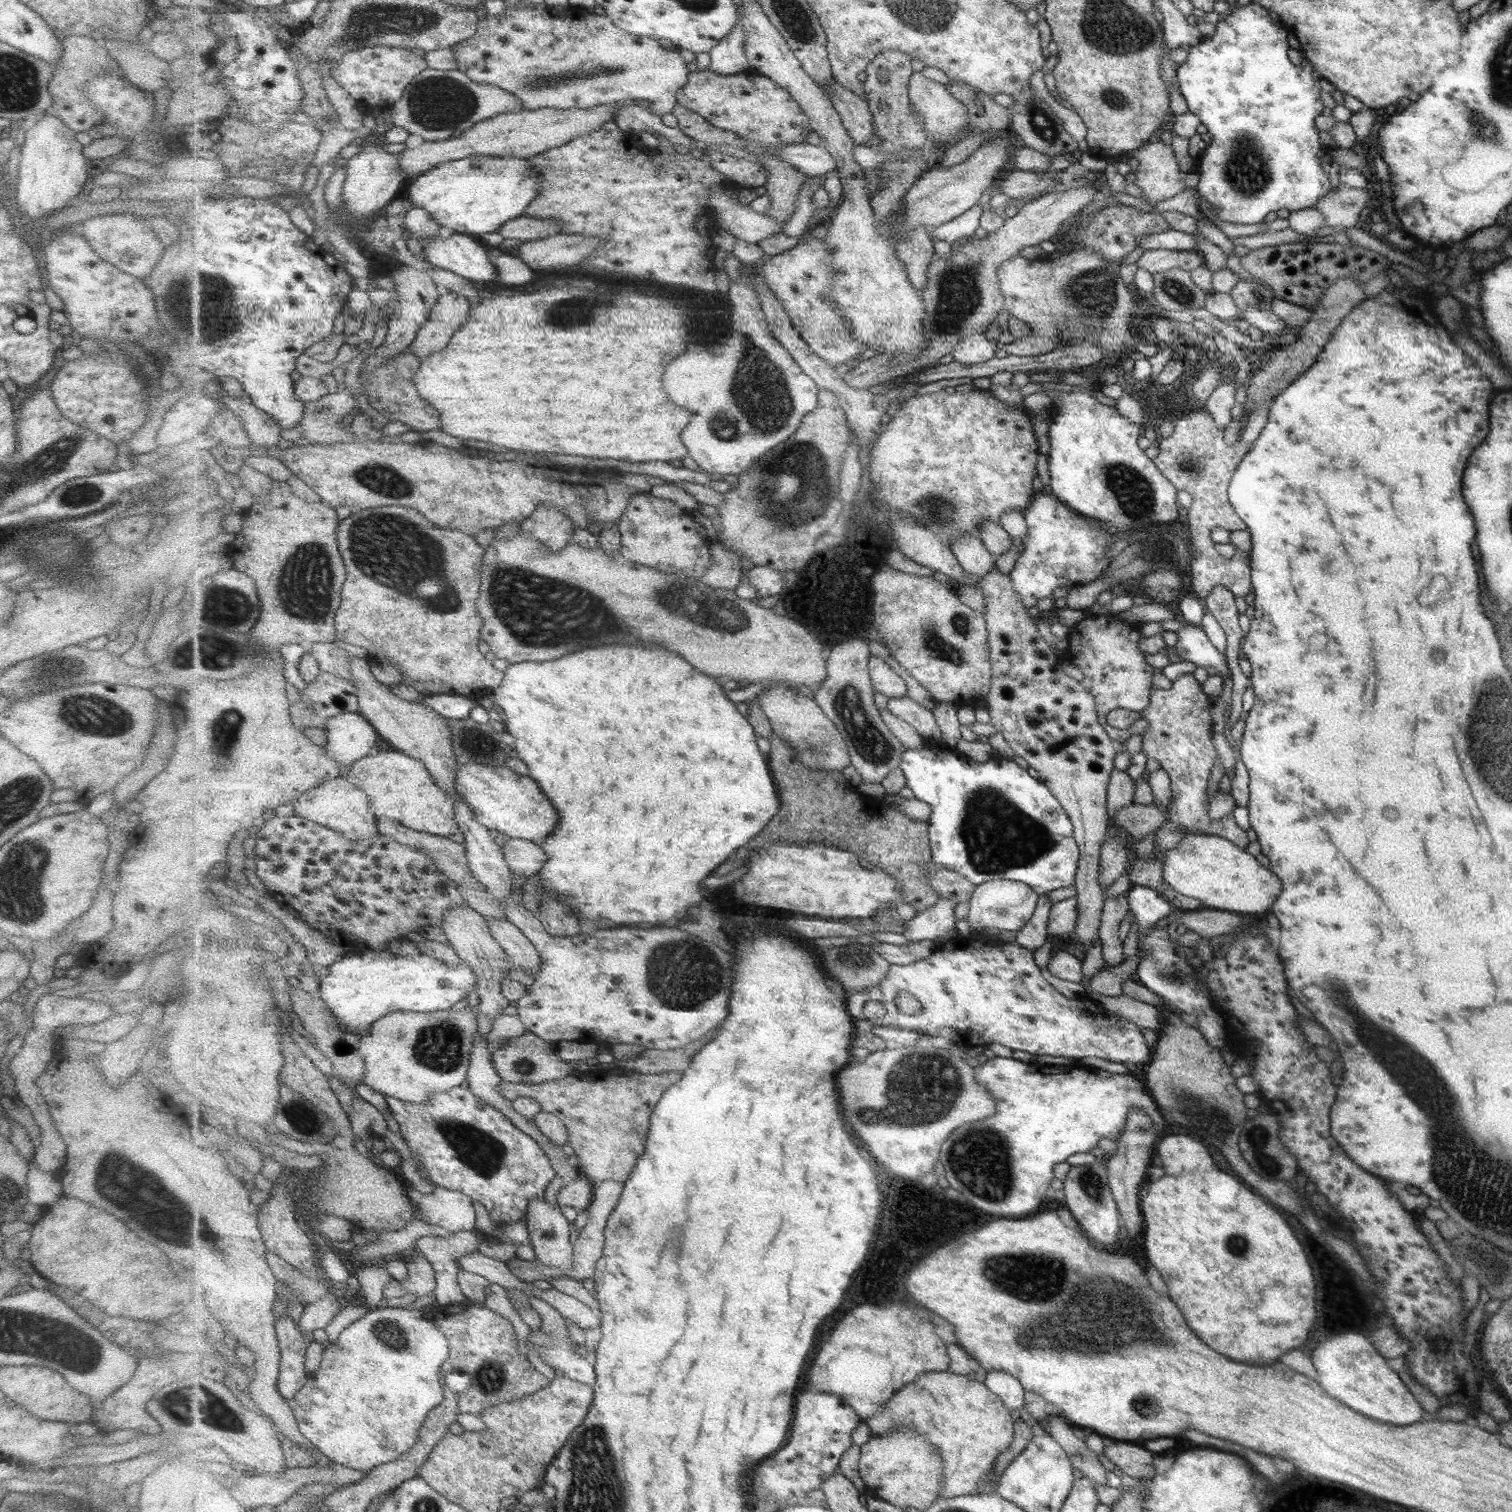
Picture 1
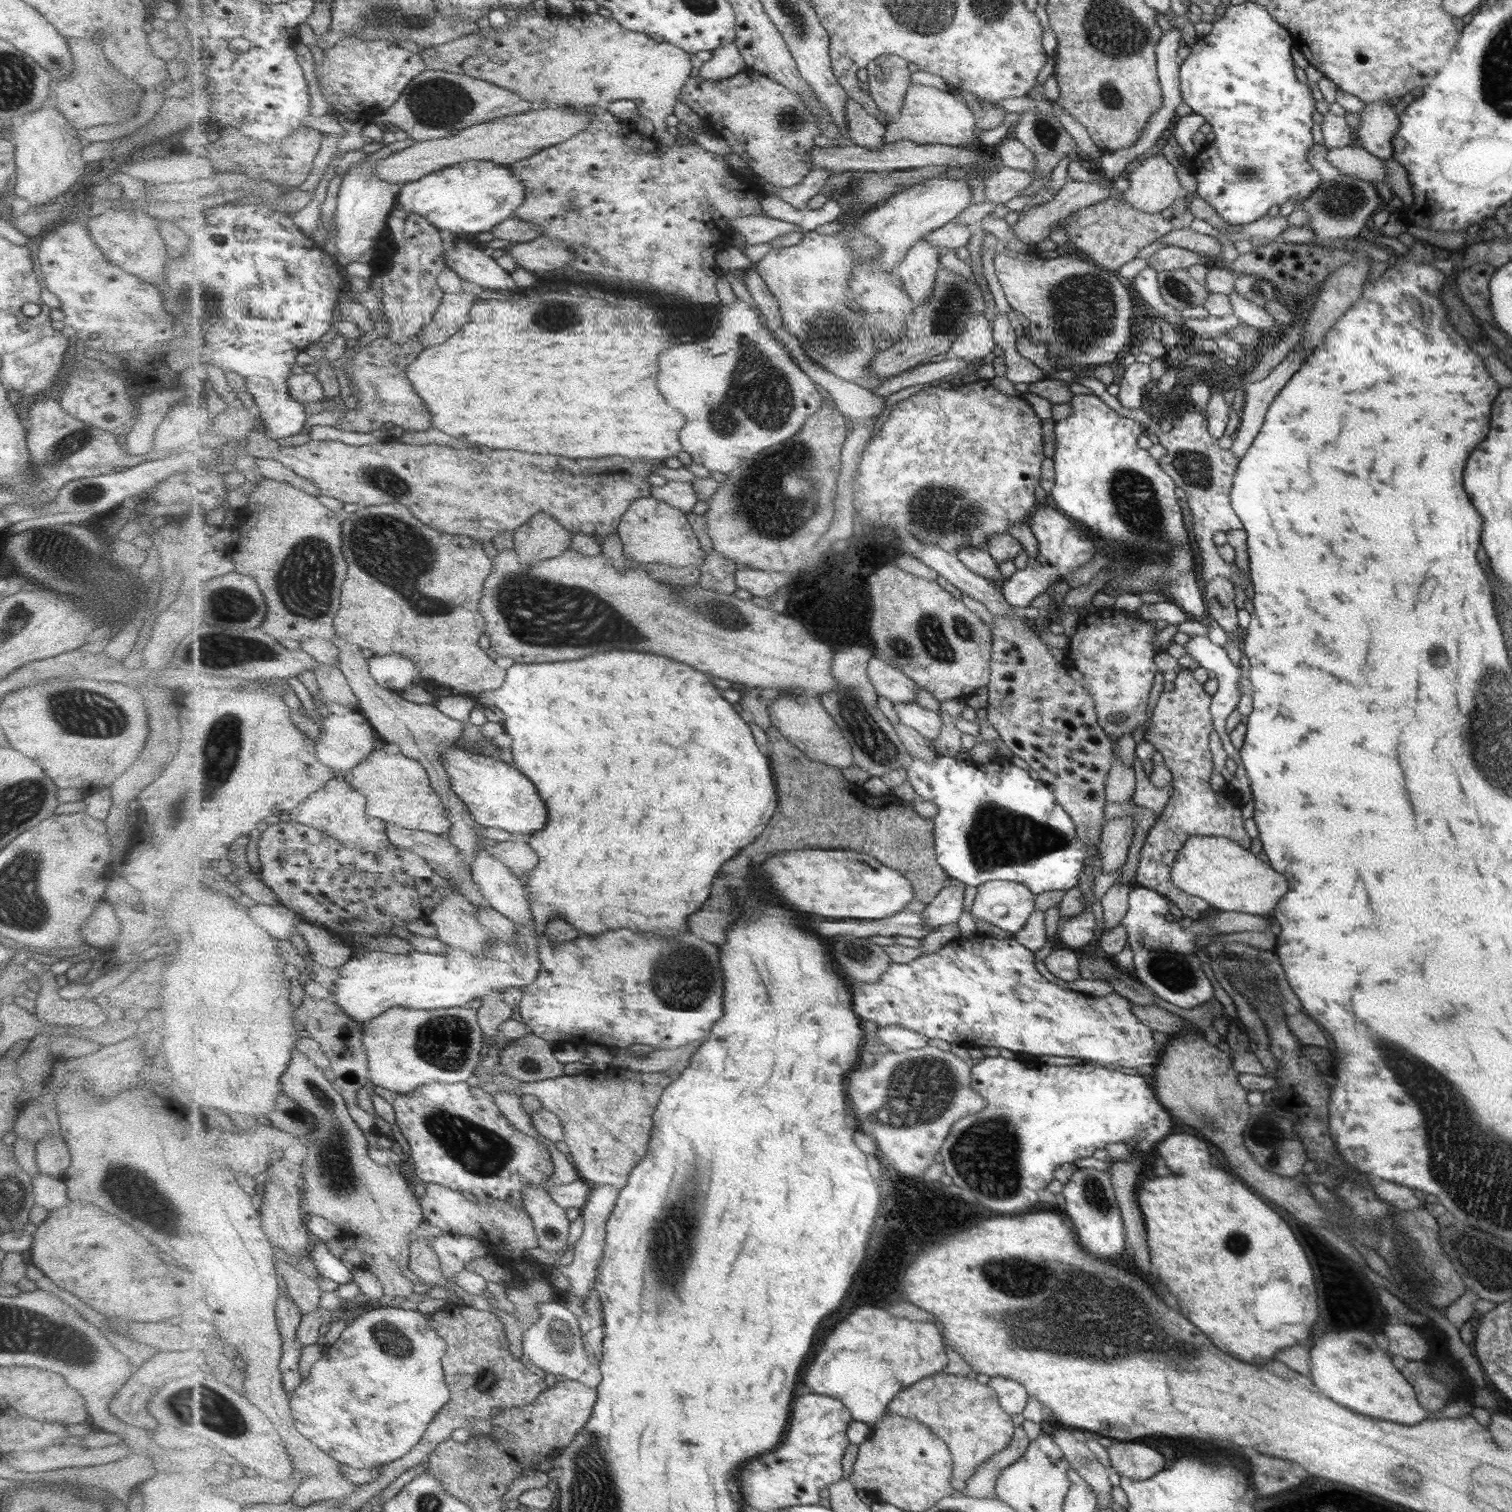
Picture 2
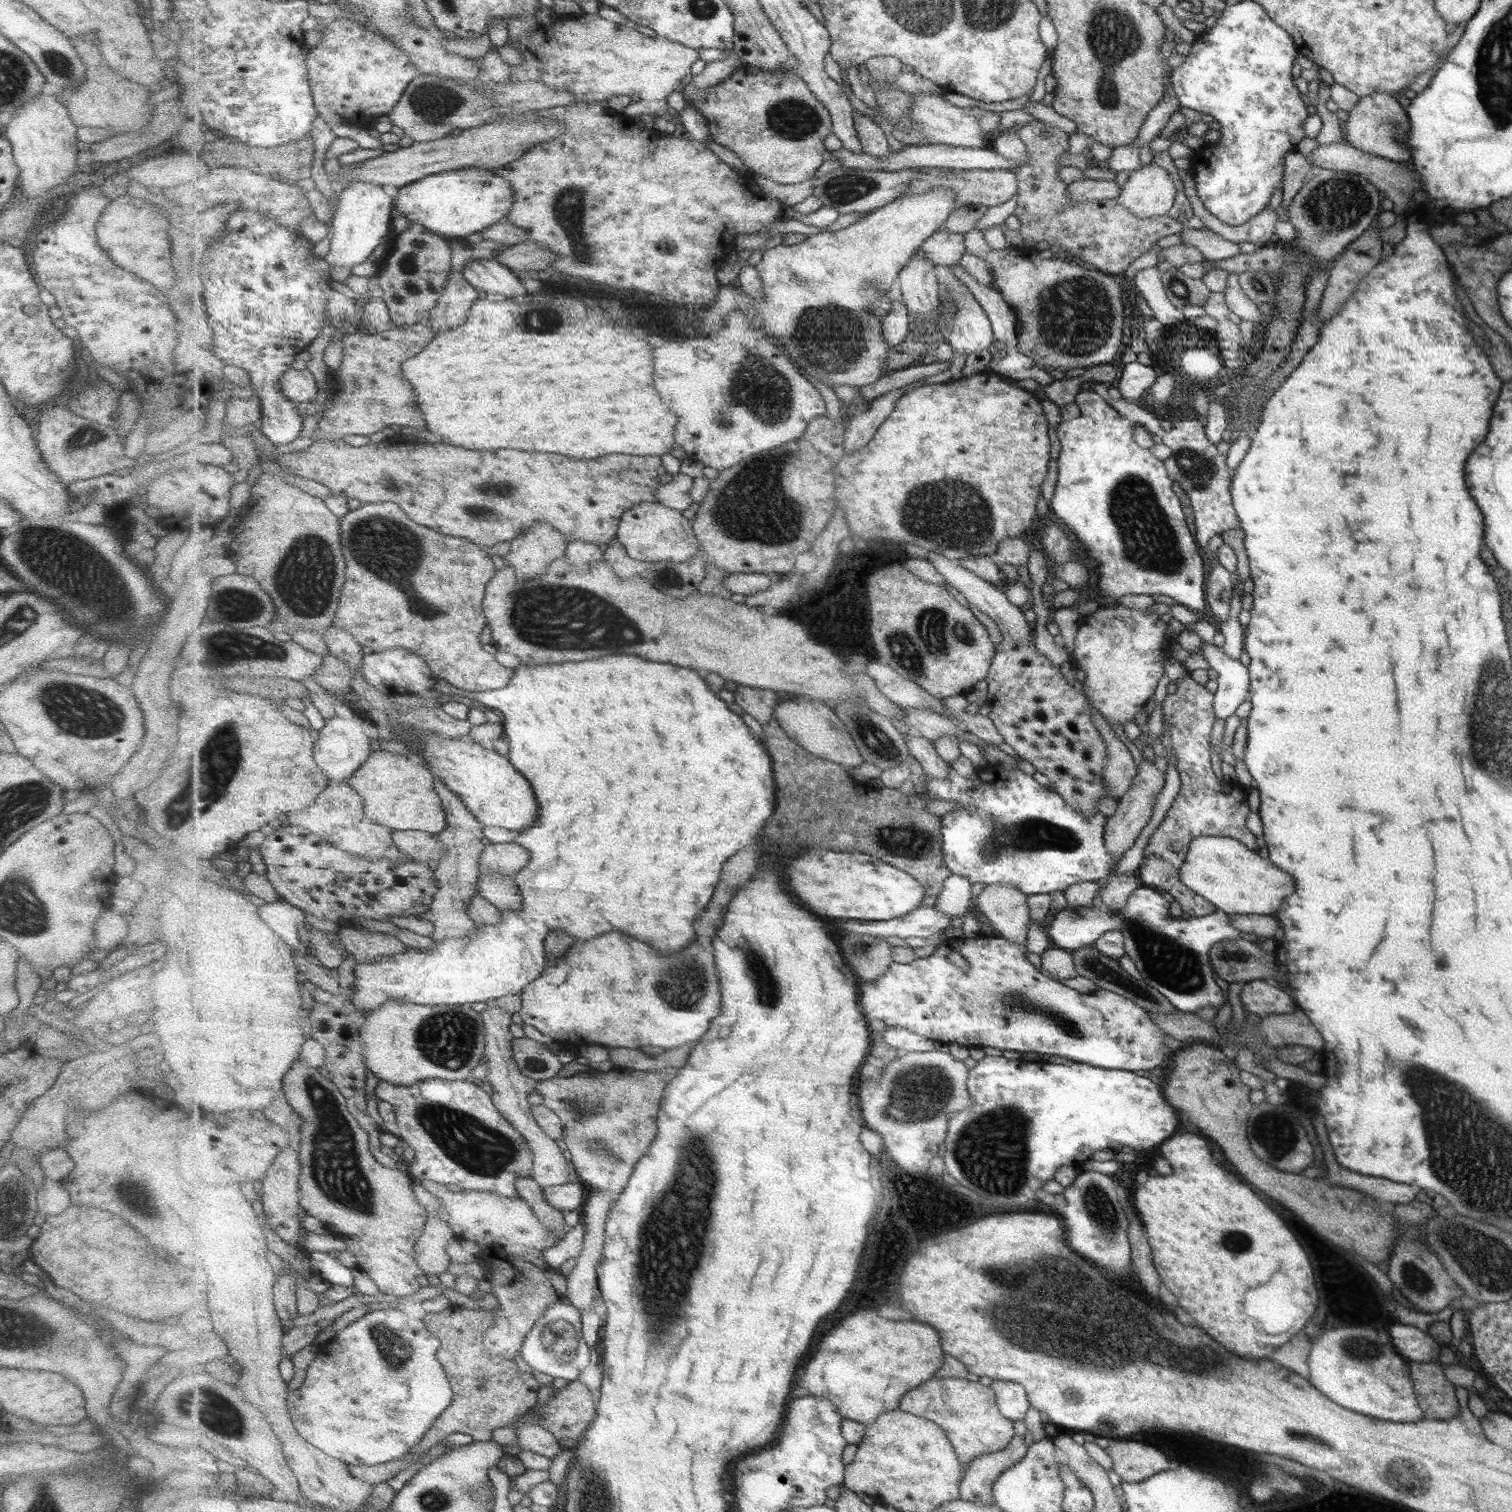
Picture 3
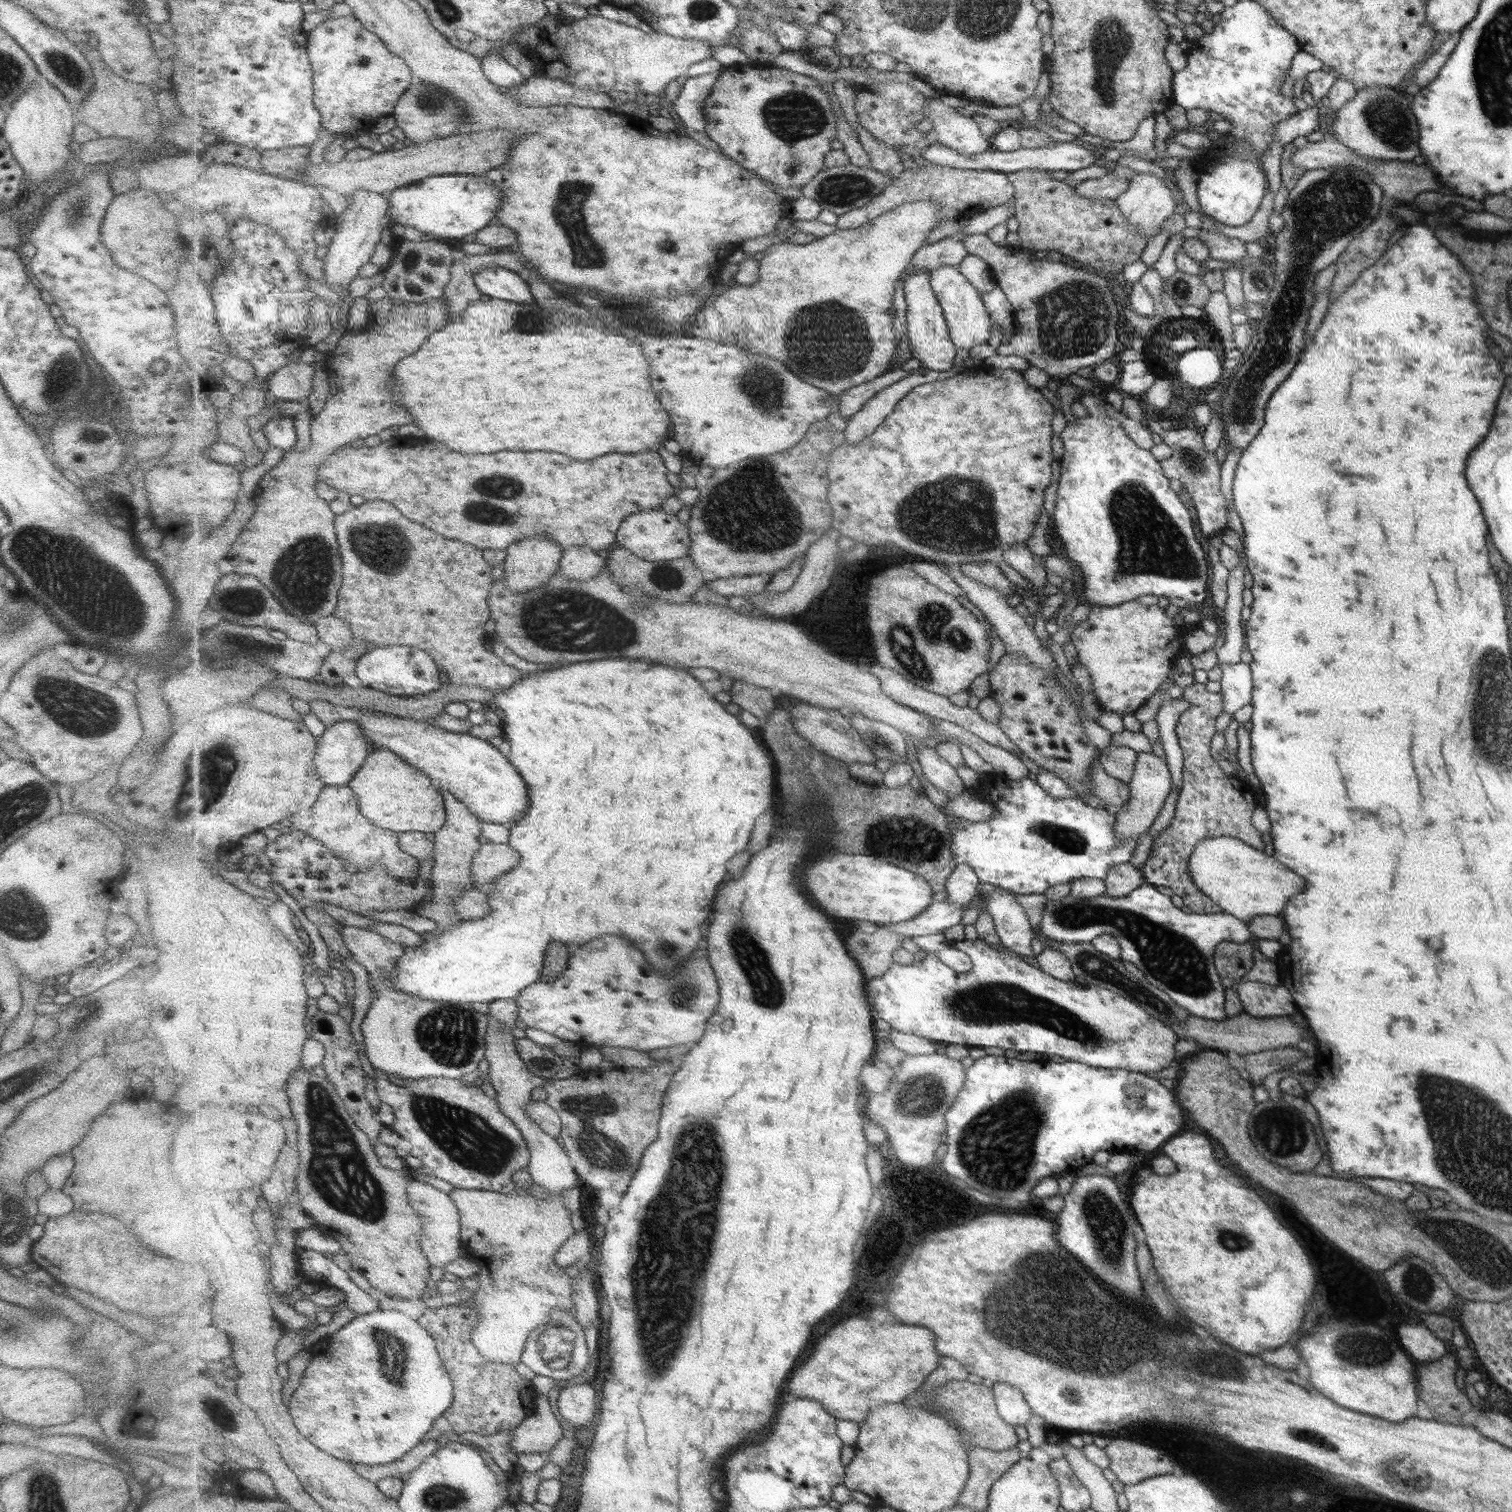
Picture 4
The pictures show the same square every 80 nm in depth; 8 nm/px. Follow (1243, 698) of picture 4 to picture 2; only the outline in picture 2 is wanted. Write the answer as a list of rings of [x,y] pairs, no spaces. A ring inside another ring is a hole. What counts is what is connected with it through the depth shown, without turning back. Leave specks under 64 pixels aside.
[[[1189,635],[1189,639],[1182,646],[1184,654],[1193,658],[1193,660],[1199,663],[1201,668],[1213,672],[1215,678],[1218,680],[1217,691],[1214,695],[1211,695],[1211,718],[1214,718],[1214,729],[1221,740],[1222,748],[1224,749],[1227,759],[1232,760],[1236,765],[1241,764],[1238,750],[1233,748],[1233,745],[1229,741],[1227,732],[1225,732],[1225,718],[1229,716],[1229,713],[1236,707],[1239,692],[1237,691],[1237,681],[1239,679],[1238,666],[1233,666],[1230,658],[1226,655],[1226,650],[1223,650],[1222,646],[1213,644],[1206,636]]]

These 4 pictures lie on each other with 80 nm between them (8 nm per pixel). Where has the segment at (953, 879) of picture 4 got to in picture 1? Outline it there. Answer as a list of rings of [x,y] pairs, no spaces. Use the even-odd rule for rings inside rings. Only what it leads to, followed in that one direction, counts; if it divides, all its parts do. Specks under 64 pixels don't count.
[[[954,900],[940,901],[925,912],[919,912],[912,919],[904,924],[903,935],[907,940],[921,942],[923,940],[937,940],[941,936],[947,936],[951,930],[955,929],[957,919],[955,919]]]

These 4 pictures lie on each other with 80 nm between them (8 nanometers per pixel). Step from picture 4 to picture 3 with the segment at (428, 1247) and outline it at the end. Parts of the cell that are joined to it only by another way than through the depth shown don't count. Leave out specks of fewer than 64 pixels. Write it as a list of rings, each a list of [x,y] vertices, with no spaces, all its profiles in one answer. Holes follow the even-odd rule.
[[[416,1182],[413,1192],[417,1195],[422,1205],[428,1210],[428,1221],[425,1232],[418,1238],[417,1259],[418,1265],[427,1276],[441,1276],[447,1272],[451,1257],[447,1254],[446,1246],[451,1239],[455,1239],[455,1233],[446,1223],[446,1210],[430,1190],[427,1190],[420,1182]]]

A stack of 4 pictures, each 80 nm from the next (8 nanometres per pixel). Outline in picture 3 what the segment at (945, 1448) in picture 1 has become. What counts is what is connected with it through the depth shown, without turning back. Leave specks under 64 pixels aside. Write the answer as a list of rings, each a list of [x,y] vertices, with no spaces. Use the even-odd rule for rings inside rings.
[[[934,1378],[902,1396],[900,1409],[937,1422],[955,1446],[965,1472],[978,1456],[1006,1449],[1015,1435],[1012,1420],[998,1409],[995,1389],[963,1378]]]

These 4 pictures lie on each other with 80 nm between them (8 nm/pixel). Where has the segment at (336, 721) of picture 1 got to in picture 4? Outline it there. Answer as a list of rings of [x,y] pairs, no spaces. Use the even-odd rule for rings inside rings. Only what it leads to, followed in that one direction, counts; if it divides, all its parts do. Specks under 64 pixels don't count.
[[[339,721],[325,728],[317,738],[318,749],[315,755],[315,764],[322,781],[327,785],[348,785],[354,776],[361,770],[364,762],[374,749],[366,732],[355,721]]]

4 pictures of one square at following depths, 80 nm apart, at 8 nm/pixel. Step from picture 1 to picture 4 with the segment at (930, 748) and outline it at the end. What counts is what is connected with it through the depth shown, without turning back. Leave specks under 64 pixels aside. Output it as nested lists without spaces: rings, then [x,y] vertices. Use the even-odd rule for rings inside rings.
[[[992,772],[981,779],[977,793],[992,804],[993,818],[987,822],[971,822],[963,818],[951,823],[951,855],[958,866],[971,866],[981,883],[996,886],[1015,896],[1043,894],[1047,888],[1071,883],[1079,878],[1096,878],[1103,881],[1112,866],[1131,860],[1139,838],[1117,841],[1113,810],[1091,807],[1073,797],[1053,798],[1028,777],[1007,779],[1001,773]]]

